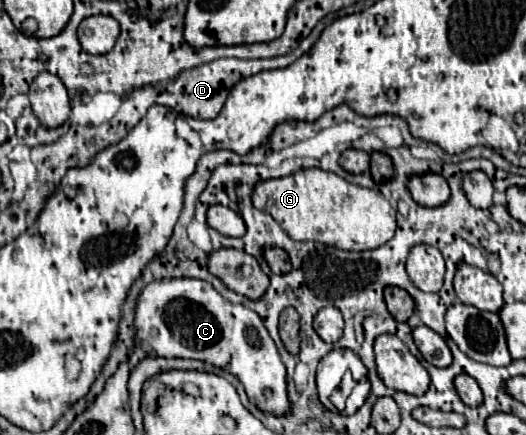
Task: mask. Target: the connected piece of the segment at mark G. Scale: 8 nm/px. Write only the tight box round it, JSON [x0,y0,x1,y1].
[252,168,396,250]

